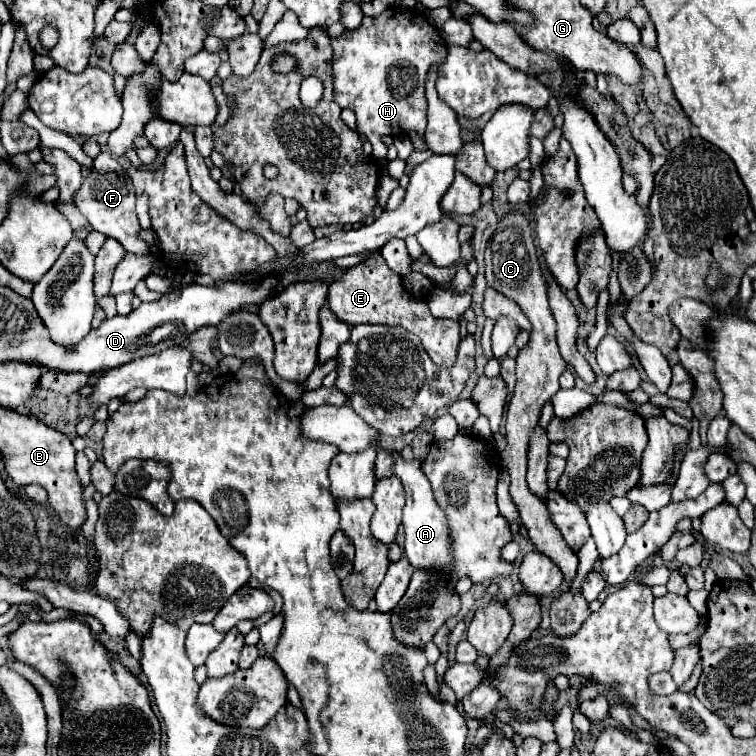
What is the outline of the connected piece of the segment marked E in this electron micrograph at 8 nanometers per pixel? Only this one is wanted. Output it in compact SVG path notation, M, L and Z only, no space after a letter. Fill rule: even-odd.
M375 256L375 258L361 262L359 266L347 268L337 280L331 282L327 302L329 302L331 312L339 320L345 320L349 326L357 326L357 324L401 326L419 336L423 348L427 350L435 366L451 368L455 364L459 342L461 342L459 322L447 320L447 318L435 318L429 312L427 300L417 298L411 292L407 292L407 288L403 286L403 278L387 268L383 256Z

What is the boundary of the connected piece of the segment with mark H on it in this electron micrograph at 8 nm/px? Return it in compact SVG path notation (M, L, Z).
M387 8L381 16L363 18L357 30L345 30L339 38L331 40L333 46L333 84L335 84L335 102L341 108L349 108L357 116L357 132L363 134L372 144L372 156L377 160L387 159L388 148L383 144L383 136L407 132L423 134L425 132L425 80L433 66L441 64L449 52L445 46L439 28L433 26L421 12L403 12L399 8Z

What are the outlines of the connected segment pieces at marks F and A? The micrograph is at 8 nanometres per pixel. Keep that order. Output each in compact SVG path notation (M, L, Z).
M101 152L95 158L93 170L87 172L87 176L83 180L83 186L81 186L81 192L77 192L77 208L89 220L93 230L115 238L117 242L121 242L121 246L127 252L141 254L141 256L147 256L151 252L147 242L143 238L139 238L141 226L139 226L137 214L135 214L133 184L125 176L123 166L109 152Z
M397 458L393 474L403 482L407 504L403 508L403 526L405 526L405 552L403 556L411 562L413 568L435 568L443 572L445 576L451 576L451 556L449 556L449 530L447 520L437 508L437 502L433 500L433 492L429 482L425 480L425 474L421 472L419 462L405 462L403 458Z

